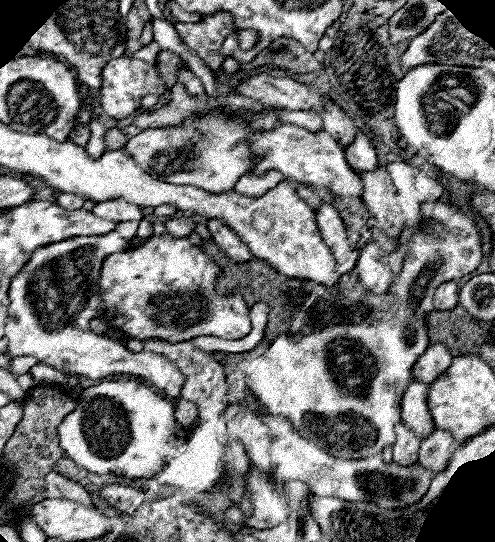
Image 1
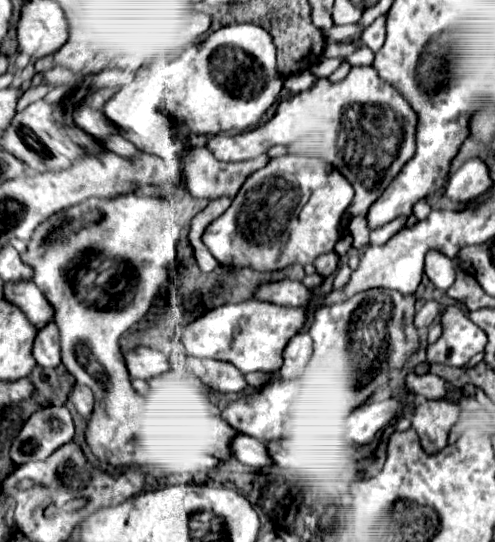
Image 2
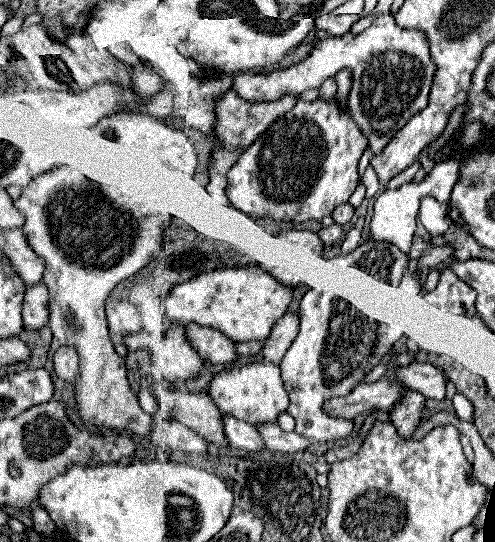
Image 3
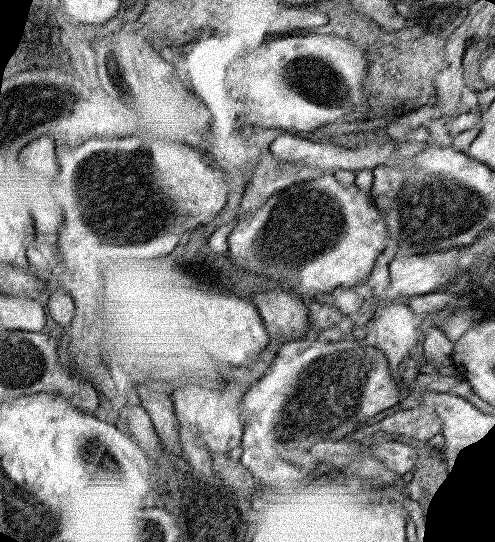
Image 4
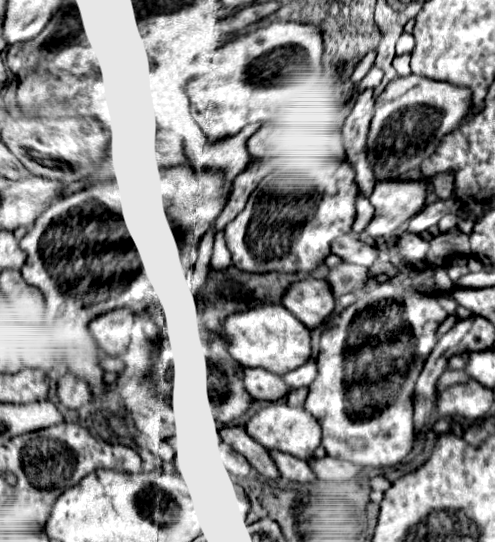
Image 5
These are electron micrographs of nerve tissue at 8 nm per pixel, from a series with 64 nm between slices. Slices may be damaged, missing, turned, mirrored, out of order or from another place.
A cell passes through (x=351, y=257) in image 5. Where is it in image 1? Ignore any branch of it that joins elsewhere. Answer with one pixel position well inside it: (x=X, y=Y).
(x=180, y=226)

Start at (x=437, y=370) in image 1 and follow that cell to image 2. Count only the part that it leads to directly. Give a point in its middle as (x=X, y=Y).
(x=46, y=348)

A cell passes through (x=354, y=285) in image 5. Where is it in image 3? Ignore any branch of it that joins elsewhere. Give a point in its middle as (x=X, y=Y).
(x=331, y=236)

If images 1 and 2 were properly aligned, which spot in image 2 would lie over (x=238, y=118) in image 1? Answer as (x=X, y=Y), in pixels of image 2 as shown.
(x=353, y=385)

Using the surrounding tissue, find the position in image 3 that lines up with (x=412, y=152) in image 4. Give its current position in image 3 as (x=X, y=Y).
(x=358, y=43)

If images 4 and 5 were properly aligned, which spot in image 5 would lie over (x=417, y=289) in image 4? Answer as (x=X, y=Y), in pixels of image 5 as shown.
(x=410, y=209)

